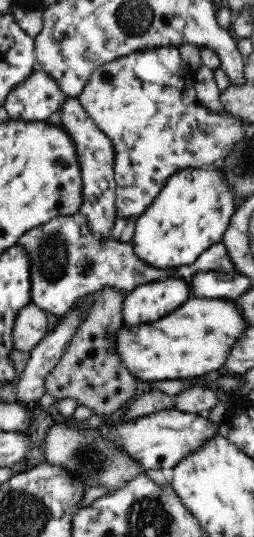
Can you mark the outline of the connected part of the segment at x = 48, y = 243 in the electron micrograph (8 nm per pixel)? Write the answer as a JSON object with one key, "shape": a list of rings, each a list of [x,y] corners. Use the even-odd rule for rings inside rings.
{"shape":[[[84,214],[55,218],[26,233],[18,245],[28,249],[33,260],[33,303],[58,319],[64,319],[78,301],[86,300],[103,290],[116,290],[126,296],[140,285],[153,282],[184,280],[190,283],[195,275],[206,271],[237,273],[222,243],[200,253],[194,263],[171,268],[154,267],[138,257],[130,243],[103,239],[102,235],[95,233],[88,226]]]}

